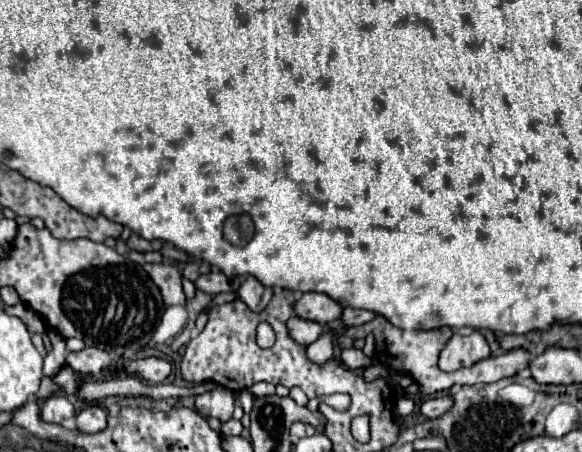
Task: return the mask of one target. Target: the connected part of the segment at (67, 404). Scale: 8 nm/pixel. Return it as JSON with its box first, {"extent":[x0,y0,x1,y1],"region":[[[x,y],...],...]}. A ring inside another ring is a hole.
{"extent":[42,396,74,424],"region":[[[50,396],[42,404],[42,420],[62,424],[64,420],[74,416],[74,406],[66,396]]]}

